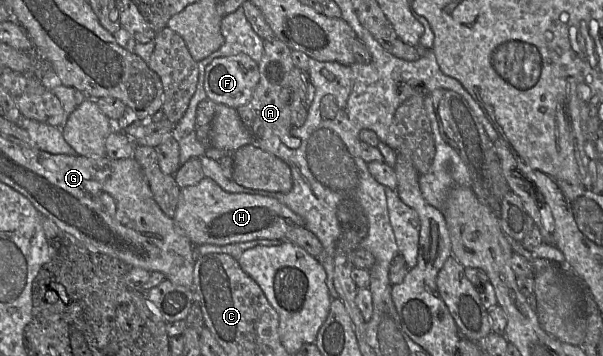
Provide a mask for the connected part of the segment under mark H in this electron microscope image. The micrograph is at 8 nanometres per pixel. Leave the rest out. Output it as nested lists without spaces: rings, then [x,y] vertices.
[[[206,177],[194,186],[181,189],[173,220],[194,246],[221,246],[258,239],[284,240],[291,228],[304,227],[304,219],[278,200],[258,194],[228,193]]]

